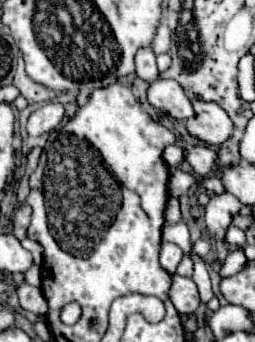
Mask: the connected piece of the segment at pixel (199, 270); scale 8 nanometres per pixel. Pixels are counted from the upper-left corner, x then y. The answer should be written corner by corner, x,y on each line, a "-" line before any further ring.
194,263
194,283
198,287
198,293
200,293
200,301
202,303
208,303
212,299
212,287
210,287
210,277
208,277
208,271
206,271
206,265
204,263

